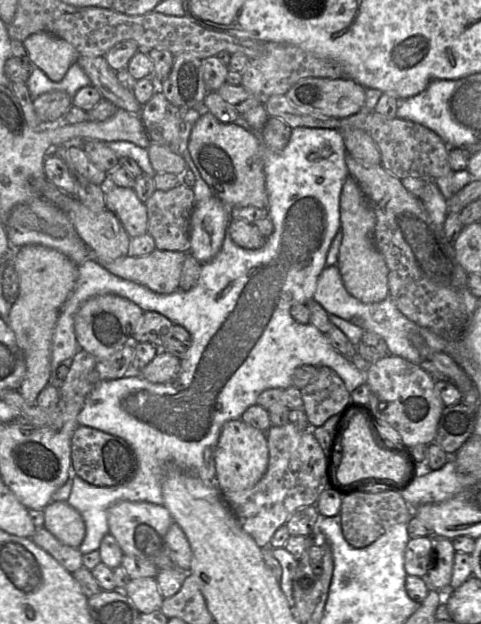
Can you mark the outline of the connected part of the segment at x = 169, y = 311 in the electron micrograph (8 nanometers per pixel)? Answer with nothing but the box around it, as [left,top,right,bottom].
[49,127,366,555]

